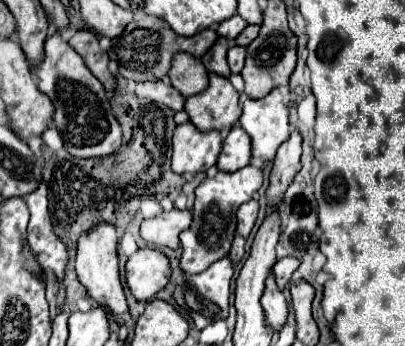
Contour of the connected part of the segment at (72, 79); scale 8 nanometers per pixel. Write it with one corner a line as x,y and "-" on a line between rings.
55,31
45,41
45,57
41,63
31,65
39,79
39,89
45,93
55,107
53,121
61,133
65,149
73,157
103,157
119,151
121,147
121,125
111,113
111,105
103,83
87,69
81,55

